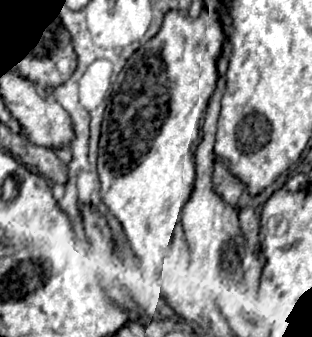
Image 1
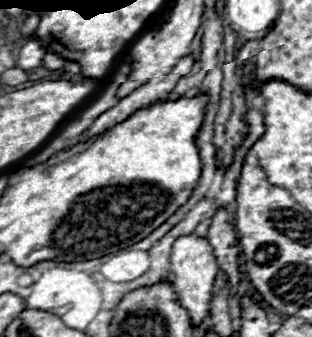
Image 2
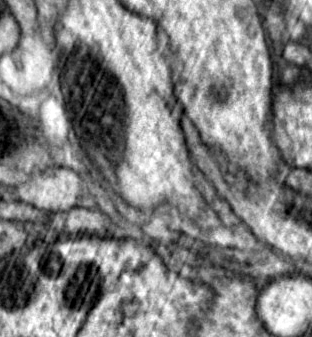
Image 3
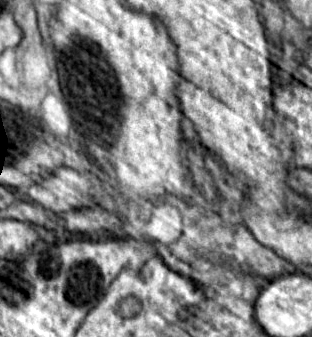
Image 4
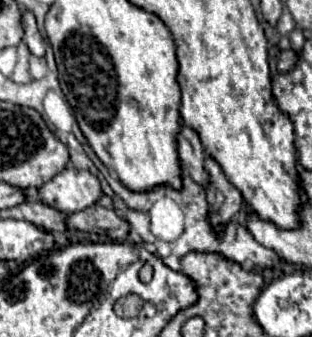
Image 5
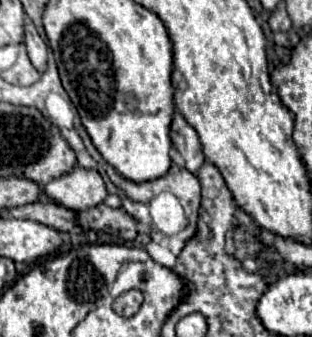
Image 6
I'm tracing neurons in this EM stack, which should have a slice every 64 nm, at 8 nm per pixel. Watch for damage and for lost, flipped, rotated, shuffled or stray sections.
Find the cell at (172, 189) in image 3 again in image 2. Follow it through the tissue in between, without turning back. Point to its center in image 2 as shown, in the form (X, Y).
(78, 204)

